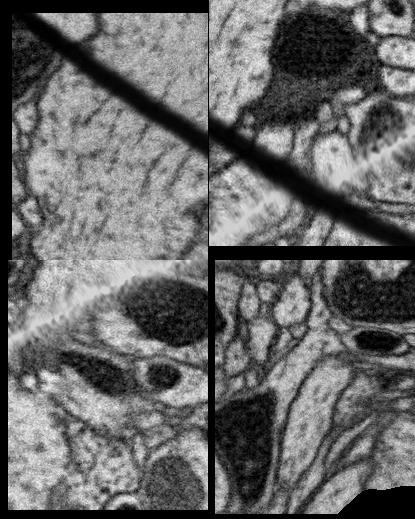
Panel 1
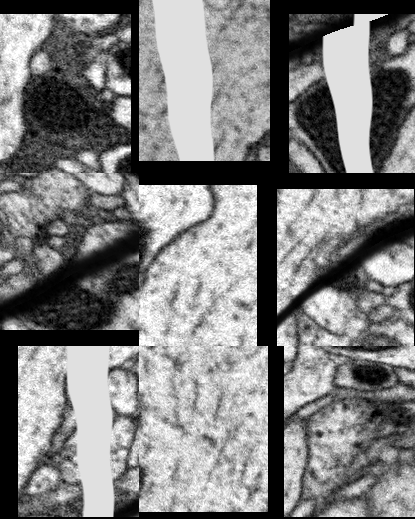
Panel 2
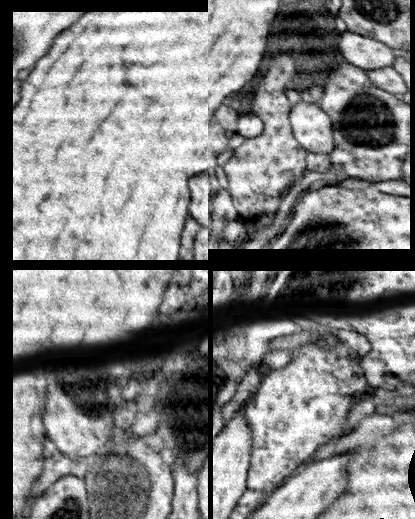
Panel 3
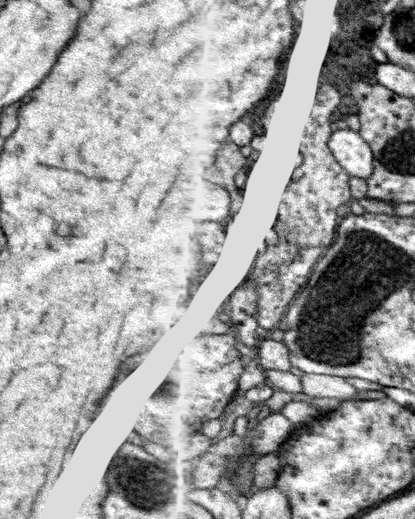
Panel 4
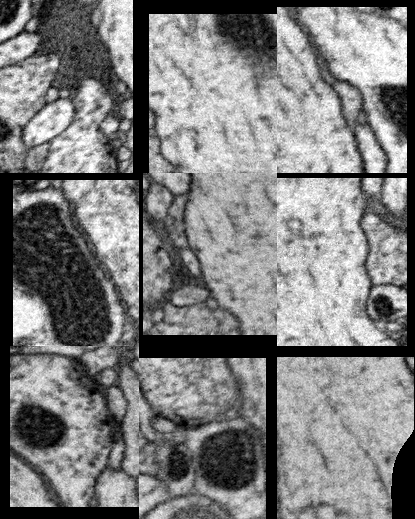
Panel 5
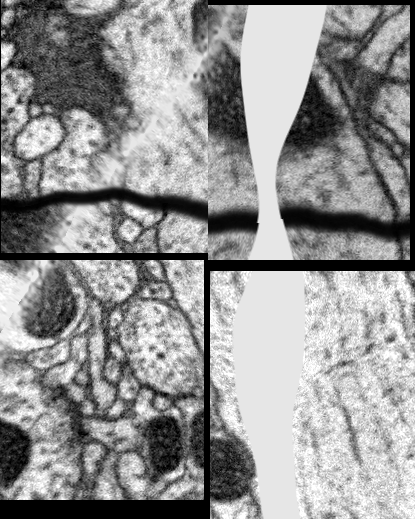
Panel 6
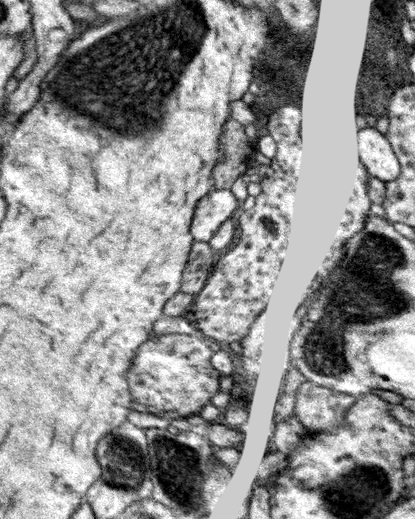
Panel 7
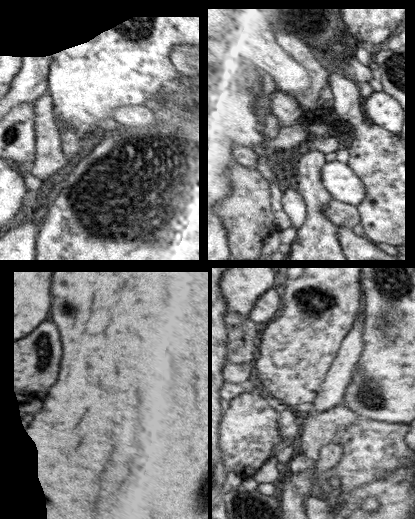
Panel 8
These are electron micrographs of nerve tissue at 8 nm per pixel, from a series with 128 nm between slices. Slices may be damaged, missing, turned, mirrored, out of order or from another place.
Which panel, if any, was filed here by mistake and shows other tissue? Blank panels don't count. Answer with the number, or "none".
none

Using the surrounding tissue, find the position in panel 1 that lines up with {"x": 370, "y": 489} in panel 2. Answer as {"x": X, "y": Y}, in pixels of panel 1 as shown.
{"x": 401, "y": 435}

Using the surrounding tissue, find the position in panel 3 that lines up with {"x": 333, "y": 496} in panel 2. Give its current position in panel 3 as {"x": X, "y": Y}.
{"x": 283, "y": 472}

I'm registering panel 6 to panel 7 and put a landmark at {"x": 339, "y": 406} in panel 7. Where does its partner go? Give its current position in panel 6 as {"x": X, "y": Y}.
{"x": 28, "y": 366}

